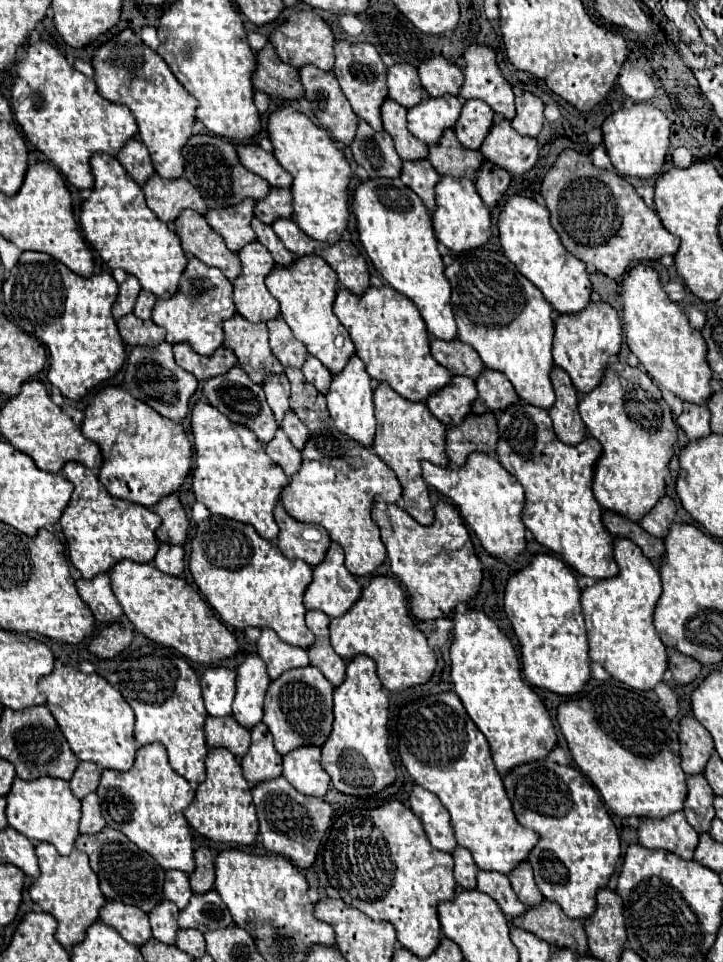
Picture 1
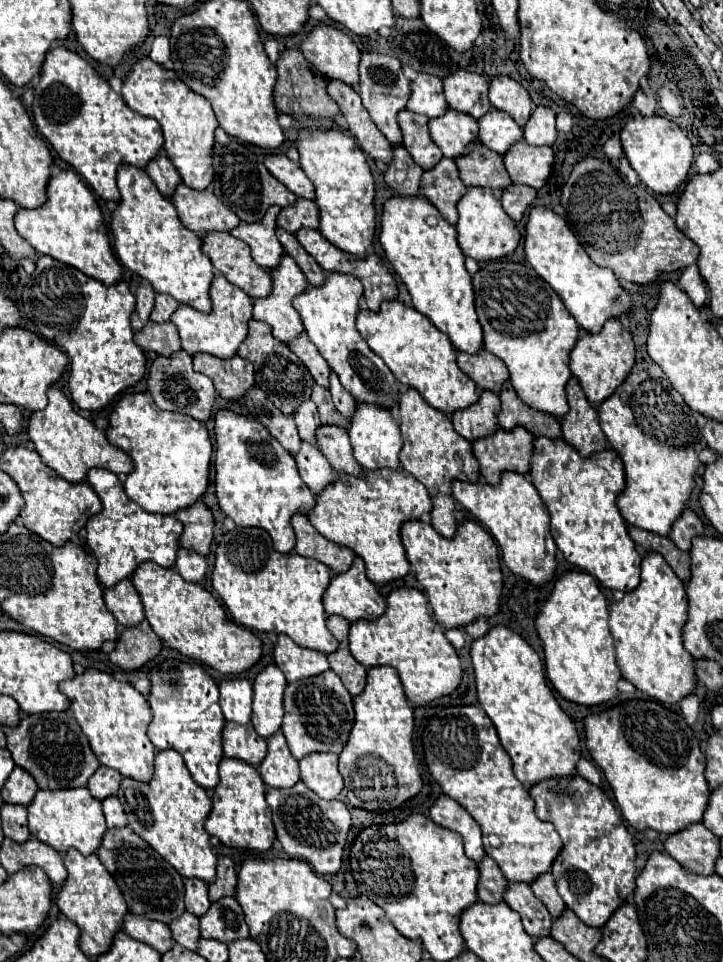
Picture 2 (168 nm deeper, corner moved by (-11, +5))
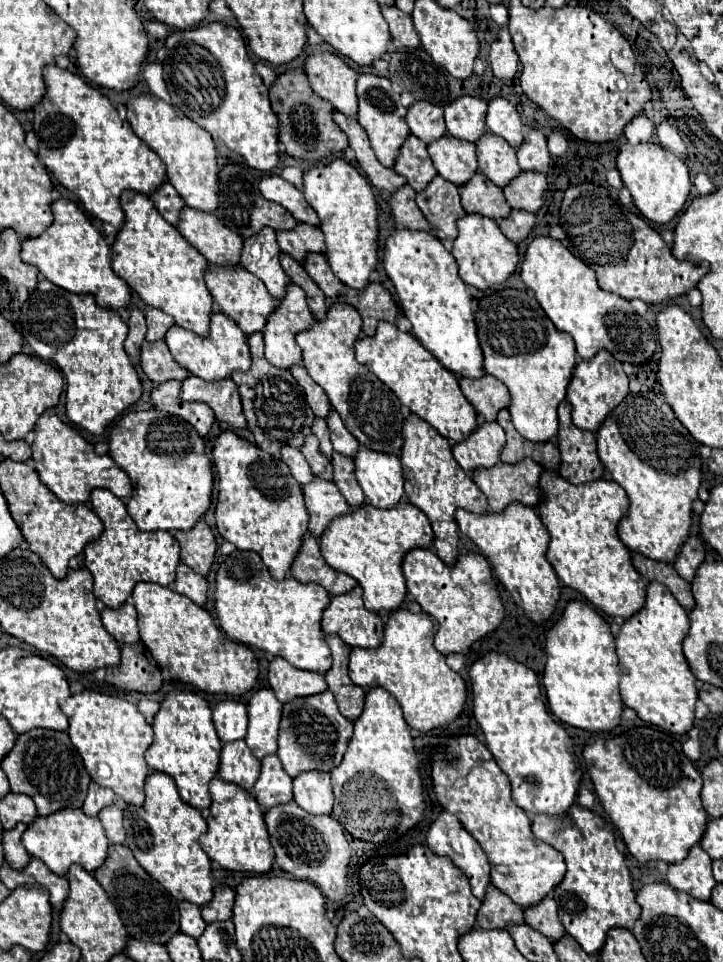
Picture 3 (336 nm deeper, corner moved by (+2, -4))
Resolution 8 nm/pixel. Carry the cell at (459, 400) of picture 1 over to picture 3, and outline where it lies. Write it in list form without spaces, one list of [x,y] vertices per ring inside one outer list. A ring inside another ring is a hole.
[[[482,421],[478,427],[460,443],[452,445],[452,455],[464,471],[476,467],[492,467],[500,461],[500,449],[504,447],[504,429],[492,421]]]

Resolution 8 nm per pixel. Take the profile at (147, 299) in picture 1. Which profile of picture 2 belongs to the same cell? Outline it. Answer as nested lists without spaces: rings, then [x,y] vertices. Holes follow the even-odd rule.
[[[157,294],[157,296],[155,296],[155,308],[153,308],[151,320],[153,320],[153,322],[167,322],[177,308],[179,308],[179,302],[177,302],[173,296]]]

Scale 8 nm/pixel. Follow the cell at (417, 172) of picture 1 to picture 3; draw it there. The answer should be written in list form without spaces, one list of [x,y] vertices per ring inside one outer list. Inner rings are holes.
[[[436,175],[428,187],[418,193],[416,203],[438,239],[456,239],[456,219],[464,215],[464,209],[454,183]]]

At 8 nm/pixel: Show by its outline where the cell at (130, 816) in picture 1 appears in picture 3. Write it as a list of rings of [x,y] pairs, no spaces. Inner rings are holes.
[[[162,771],[148,775],[144,793],[144,805],[128,805],[124,809],[124,845],[132,849],[136,861],[172,897],[186,899],[196,905],[206,905],[212,899],[212,879],[210,859],[198,843],[198,837],[206,831],[202,813],[180,799],[174,779],[170,775],[164,775]]]

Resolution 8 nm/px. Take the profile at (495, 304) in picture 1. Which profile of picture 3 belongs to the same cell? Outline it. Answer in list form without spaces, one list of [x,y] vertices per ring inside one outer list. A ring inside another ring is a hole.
[[[498,289],[492,293],[486,293],[478,299],[478,307],[474,311],[476,327],[478,327],[478,339],[484,353],[484,369],[486,373],[500,379],[508,391],[510,391],[510,415],[516,431],[530,439],[530,441],[550,441],[558,433],[558,403],[566,395],[566,387],[572,377],[572,369],[578,363],[574,341],[568,333],[562,333],[554,327],[554,323],[548,319],[548,315],[542,311],[540,303],[536,301],[534,293],[530,289],[518,291],[518,289]]]

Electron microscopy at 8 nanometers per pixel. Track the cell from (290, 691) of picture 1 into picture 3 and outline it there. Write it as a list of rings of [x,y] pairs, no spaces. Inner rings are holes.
[[[326,689],[320,695],[292,699],[284,703],[278,733],[278,757],[282,761],[284,771],[290,777],[296,777],[298,773],[310,769],[330,771],[336,765],[340,765],[350,737],[352,737],[352,721],[340,715],[334,695]]]

